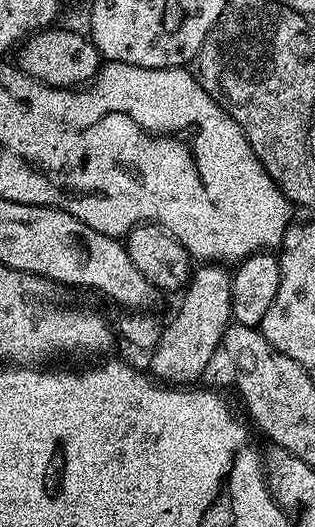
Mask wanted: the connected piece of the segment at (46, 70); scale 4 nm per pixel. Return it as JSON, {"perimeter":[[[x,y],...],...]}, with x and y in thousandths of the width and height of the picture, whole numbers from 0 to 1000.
{"perimeter":[[[162,53],[130,55],[102,63],[86,76],[60,85],[63,114],[57,127],[67,137],[108,148],[127,159],[162,167],[251,169],[276,163],[302,152],[305,142],[324,127],[317,97],[292,83],[289,74],[263,59],[238,61],[229,53]]]}

